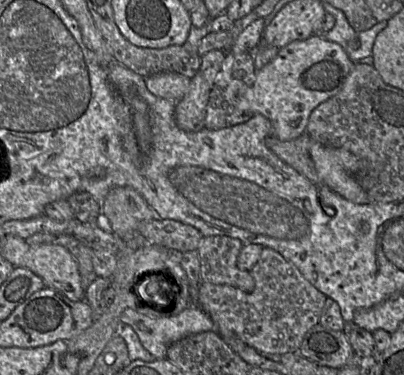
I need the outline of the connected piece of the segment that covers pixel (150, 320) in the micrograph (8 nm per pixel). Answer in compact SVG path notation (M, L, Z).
M191 304L172 317L150 317L127 308L121 313L120 323L130 326L142 346L156 359L165 359L168 347L185 336L214 331L211 318Z

